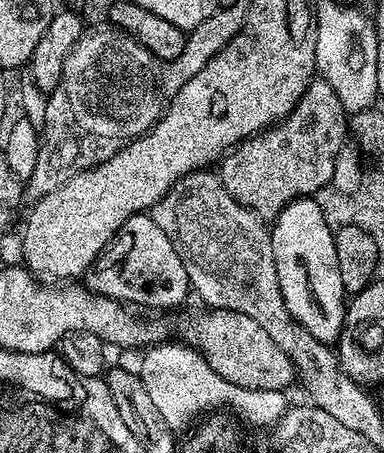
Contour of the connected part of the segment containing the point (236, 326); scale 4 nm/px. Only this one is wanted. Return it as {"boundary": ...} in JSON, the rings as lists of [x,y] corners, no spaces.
{"boundary":[[[205,310],[200,324],[192,331],[191,346],[203,355],[212,370],[236,387],[258,389],[259,391],[289,390],[291,383],[297,382],[296,366],[286,357],[278,341],[254,321],[254,317],[246,317],[246,313],[233,311]]]}

